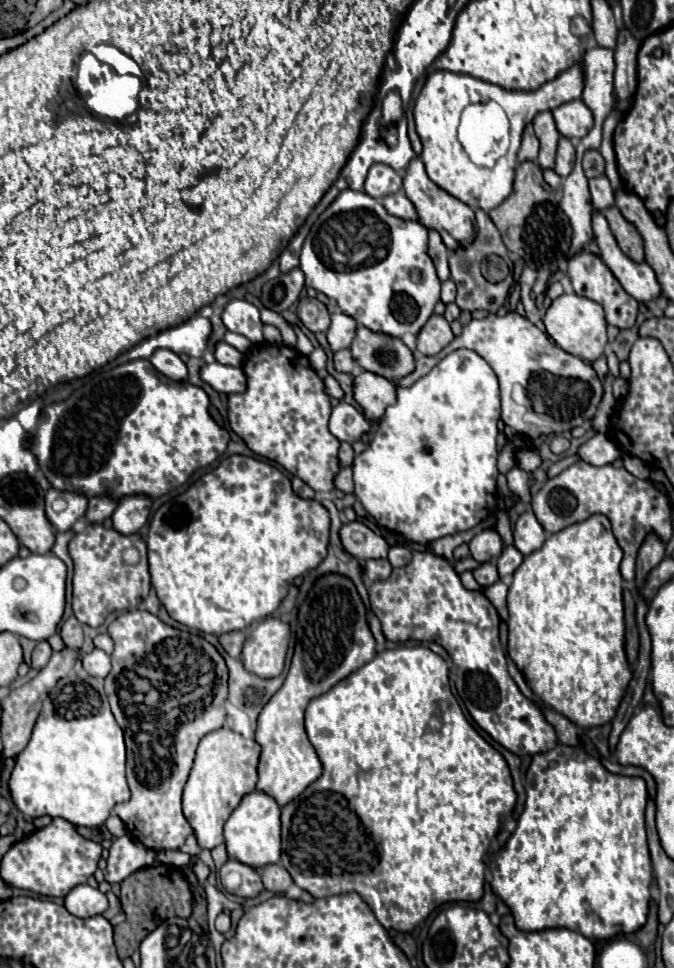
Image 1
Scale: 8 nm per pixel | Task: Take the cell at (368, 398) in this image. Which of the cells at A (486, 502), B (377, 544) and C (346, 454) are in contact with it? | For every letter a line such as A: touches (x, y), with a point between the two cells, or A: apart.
A: touches (387, 406)
B: apart
C: apart

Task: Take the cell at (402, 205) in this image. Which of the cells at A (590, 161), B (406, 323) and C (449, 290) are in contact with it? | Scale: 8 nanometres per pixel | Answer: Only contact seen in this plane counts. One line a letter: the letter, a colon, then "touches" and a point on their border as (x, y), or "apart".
A: apart
B: touches (395, 215)
C: apart

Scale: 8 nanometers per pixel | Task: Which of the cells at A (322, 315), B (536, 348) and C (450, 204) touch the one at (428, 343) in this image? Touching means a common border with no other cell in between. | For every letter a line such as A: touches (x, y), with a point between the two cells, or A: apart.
A: apart
B: touches (436, 353)
C: apart

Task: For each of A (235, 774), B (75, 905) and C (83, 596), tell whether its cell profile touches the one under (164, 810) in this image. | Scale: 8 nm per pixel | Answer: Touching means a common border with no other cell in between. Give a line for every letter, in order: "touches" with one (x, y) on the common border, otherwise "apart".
A: touches (187, 778)
B: apart
C: touches (128, 610)

